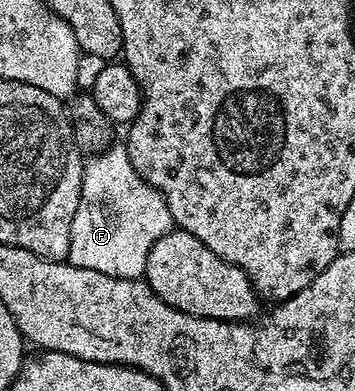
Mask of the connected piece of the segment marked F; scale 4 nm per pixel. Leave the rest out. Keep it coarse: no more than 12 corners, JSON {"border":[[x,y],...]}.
{"border":[[122,144],[83,167],[68,265],[146,274],[171,232]]}

